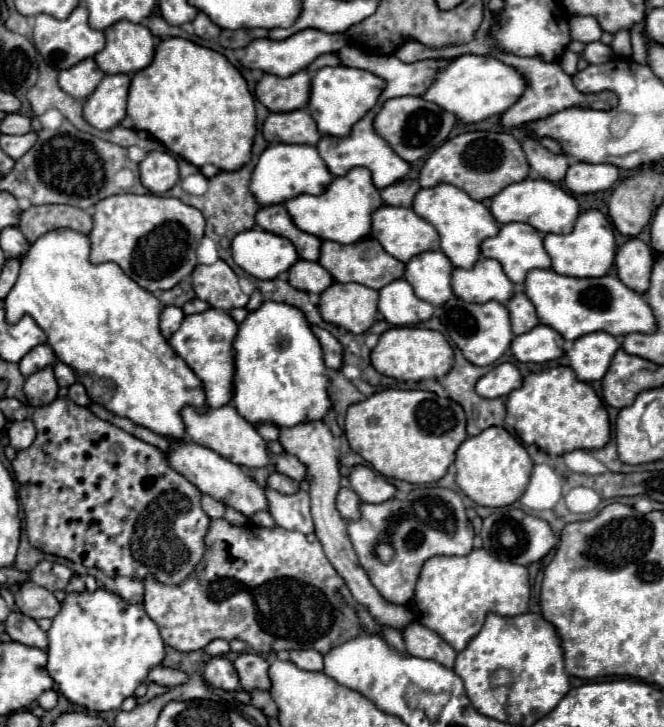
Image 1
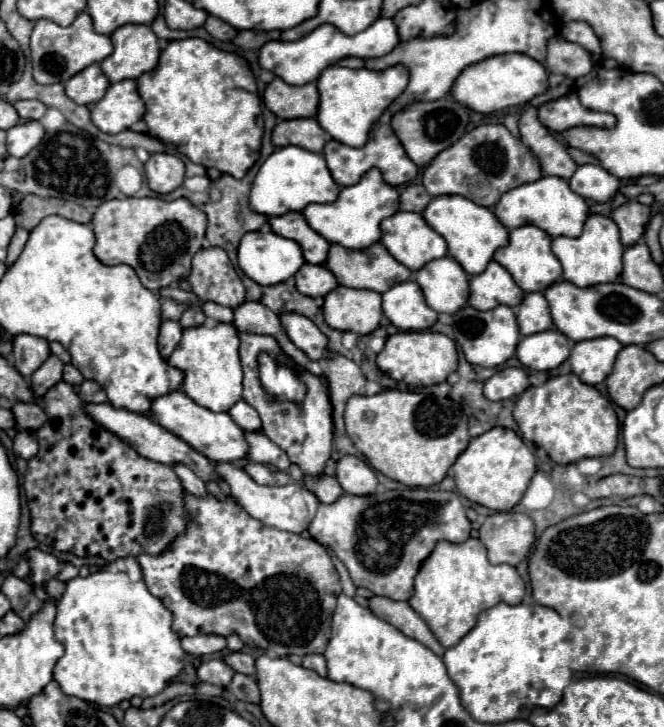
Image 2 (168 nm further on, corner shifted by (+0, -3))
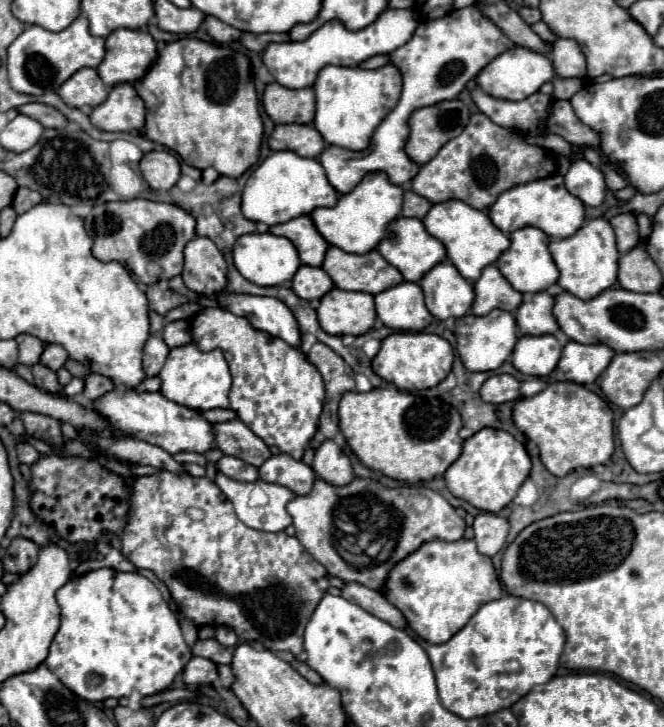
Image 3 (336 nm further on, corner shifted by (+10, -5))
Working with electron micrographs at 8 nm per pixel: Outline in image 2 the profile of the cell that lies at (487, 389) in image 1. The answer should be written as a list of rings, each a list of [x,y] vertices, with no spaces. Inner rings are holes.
[[[505,368],[497,374],[493,374],[485,382],[485,398],[489,400],[507,400],[523,394],[529,388],[529,380],[525,370],[521,368]]]

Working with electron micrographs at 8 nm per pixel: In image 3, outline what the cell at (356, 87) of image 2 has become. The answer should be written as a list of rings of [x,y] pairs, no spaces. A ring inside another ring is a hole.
[[[385,64],[377,70],[325,66],[315,84],[315,128],[327,144],[341,146],[347,150],[365,150],[377,124],[393,110],[401,94],[401,74],[393,64]]]

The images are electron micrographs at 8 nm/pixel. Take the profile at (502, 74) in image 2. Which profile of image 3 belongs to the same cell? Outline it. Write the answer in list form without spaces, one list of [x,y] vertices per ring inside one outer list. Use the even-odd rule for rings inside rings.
[[[515,46],[505,54],[497,56],[493,62],[489,62],[489,66],[485,66],[481,74],[475,76],[475,82],[477,86],[481,86],[481,90],[485,90],[487,94],[493,94],[493,98],[521,100],[521,98],[529,98],[529,94],[535,94],[541,88],[541,84],[549,82],[553,76],[555,76],[555,70],[547,56]]]

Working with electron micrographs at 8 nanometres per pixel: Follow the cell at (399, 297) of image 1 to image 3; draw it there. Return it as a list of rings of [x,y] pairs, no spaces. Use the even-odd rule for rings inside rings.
[[[401,282],[375,296],[377,318],[393,330],[421,332],[433,322],[425,308],[423,292],[415,282]]]

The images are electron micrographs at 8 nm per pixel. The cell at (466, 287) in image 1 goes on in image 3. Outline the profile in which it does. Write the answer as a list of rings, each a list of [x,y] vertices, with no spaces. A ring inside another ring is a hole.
[[[489,264],[483,268],[479,280],[475,282],[475,302],[471,306],[471,312],[481,316],[489,314],[489,310],[501,308],[501,310],[517,310],[523,296],[521,292],[513,290],[513,286],[501,276],[497,266]]]

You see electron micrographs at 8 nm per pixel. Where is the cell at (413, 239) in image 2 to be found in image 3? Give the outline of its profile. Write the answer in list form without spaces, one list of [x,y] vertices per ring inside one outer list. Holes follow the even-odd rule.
[[[397,218],[389,224],[389,238],[381,240],[381,244],[377,246],[377,250],[381,252],[381,256],[391,264],[397,266],[397,270],[401,270],[403,278],[407,282],[417,282],[425,272],[429,272],[435,264],[445,260],[445,248],[443,244],[433,238],[431,234],[427,234],[423,222],[419,218]]]

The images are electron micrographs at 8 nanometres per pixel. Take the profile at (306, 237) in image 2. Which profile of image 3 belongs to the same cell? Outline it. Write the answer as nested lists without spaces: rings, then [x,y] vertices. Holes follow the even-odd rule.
[[[299,216],[299,218],[293,218],[289,222],[275,224],[269,228],[269,232],[275,236],[289,238],[293,242],[293,246],[297,248],[303,264],[321,266],[329,244],[317,232],[317,228],[313,226],[313,220],[309,216]]]

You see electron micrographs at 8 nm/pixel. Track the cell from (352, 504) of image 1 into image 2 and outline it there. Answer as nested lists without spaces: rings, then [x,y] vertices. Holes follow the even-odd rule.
[[[305,474],[305,476],[301,478],[301,484],[303,484],[309,492],[313,492],[321,502],[325,502],[325,504],[335,502],[335,500],[343,494],[343,488],[339,486],[337,478],[327,476],[327,474],[319,474],[319,476],[309,476],[309,474]]]

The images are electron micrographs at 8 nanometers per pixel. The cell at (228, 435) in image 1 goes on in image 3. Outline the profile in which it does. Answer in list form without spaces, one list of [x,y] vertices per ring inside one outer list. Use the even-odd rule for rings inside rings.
[[[111,390],[95,402],[95,410],[103,414],[121,432],[137,440],[145,440],[149,444],[161,446],[169,454],[177,454],[177,452],[205,454],[211,448],[215,448],[213,424],[199,410],[171,402],[161,392]]]

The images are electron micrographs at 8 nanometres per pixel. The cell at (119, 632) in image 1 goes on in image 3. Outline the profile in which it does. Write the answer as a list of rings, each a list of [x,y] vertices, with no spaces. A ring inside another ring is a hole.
[[[99,568],[83,576],[73,576],[57,590],[57,602],[61,606],[61,626],[51,642],[45,666],[49,666],[49,670],[53,670],[69,690],[87,702],[131,696],[133,692],[151,696],[167,690],[173,678],[191,660],[191,648],[185,644],[179,622],[169,604],[163,600],[157,586],[137,572]]]

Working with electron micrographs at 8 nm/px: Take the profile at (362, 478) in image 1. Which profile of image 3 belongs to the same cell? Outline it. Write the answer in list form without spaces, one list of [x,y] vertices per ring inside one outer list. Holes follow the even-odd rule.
[[[325,440],[315,450],[313,470],[321,480],[333,486],[347,486],[349,482],[355,480],[351,460],[343,454],[343,450],[333,440]]]

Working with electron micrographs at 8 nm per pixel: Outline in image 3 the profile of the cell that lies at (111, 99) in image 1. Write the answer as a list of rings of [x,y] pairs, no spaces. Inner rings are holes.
[[[117,84],[103,104],[89,114],[93,126],[105,132],[133,132],[145,124],[145,104],[131,84]]]

